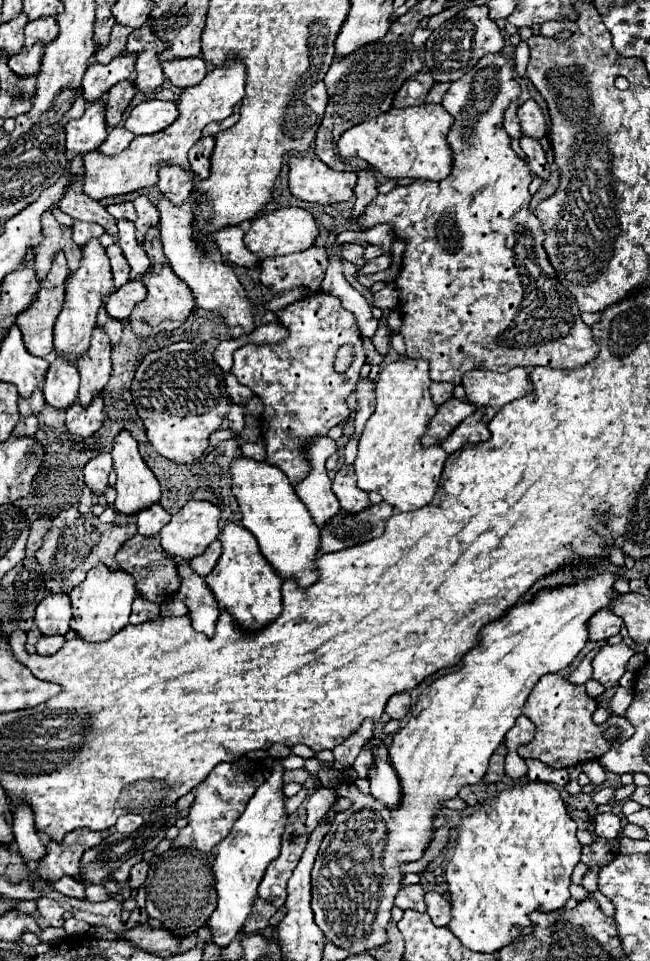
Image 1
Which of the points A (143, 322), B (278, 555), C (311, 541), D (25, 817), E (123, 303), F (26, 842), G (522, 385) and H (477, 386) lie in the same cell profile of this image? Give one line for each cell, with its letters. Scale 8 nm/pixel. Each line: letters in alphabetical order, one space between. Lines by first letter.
A
B C
D F
E
G H

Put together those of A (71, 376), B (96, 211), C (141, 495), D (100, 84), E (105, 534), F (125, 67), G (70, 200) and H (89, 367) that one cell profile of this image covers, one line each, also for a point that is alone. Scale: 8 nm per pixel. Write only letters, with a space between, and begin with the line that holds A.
A
B G
C
D F
E
H

